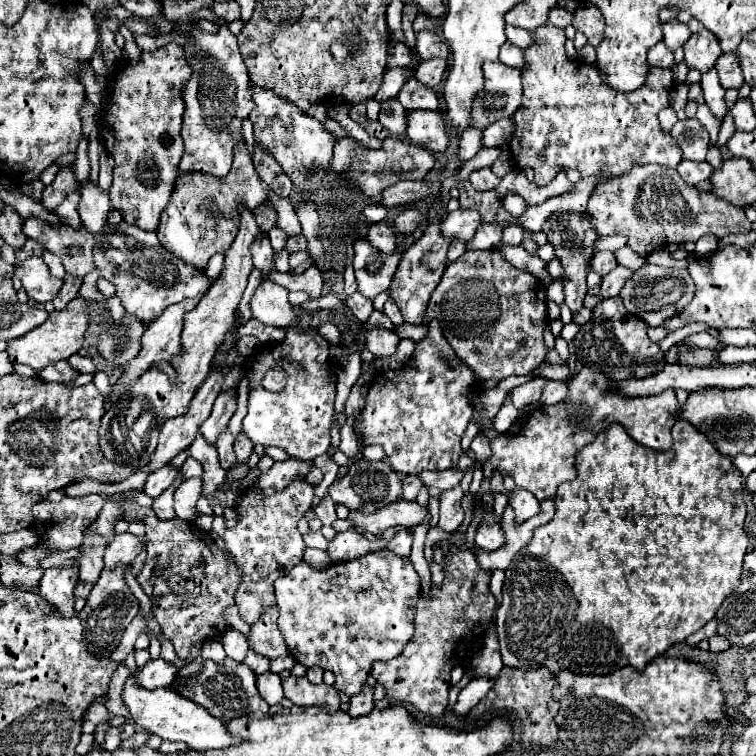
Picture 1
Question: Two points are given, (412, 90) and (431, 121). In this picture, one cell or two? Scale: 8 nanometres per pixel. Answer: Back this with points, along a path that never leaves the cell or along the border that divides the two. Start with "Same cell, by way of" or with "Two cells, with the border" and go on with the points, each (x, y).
Two cells, with the border (407, 111), (412, 112), (417, 110), (441, 110)

